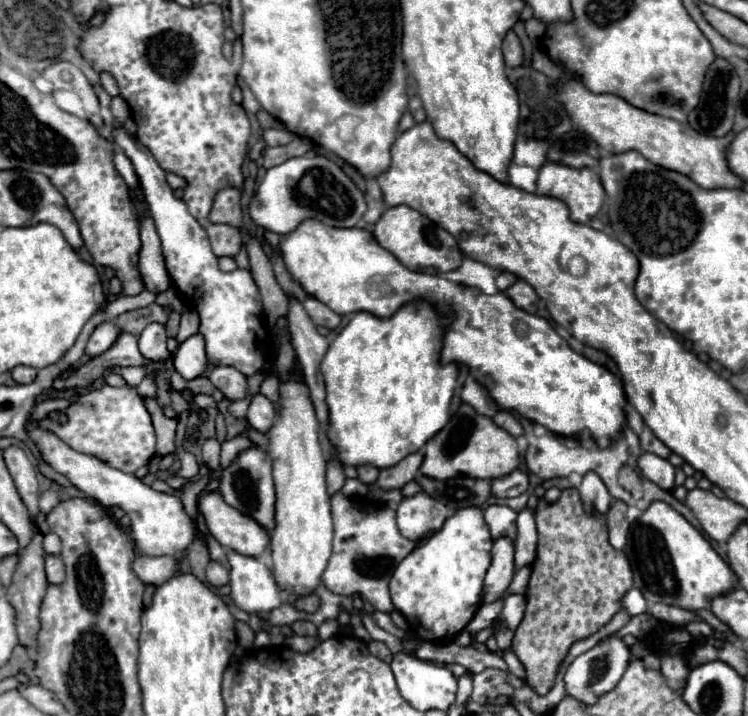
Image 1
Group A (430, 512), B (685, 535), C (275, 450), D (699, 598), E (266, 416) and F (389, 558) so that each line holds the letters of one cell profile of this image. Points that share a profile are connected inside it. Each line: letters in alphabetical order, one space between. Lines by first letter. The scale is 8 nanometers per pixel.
A
B D
C
E
F

